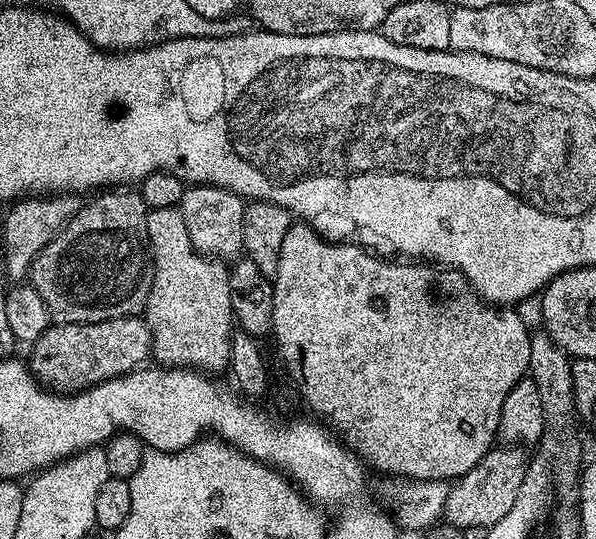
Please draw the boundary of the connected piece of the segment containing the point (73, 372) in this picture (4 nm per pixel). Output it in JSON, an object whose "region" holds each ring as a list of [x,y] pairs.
{"region":[[[138,315],[89,324],[57,323],[47,328],[31,350],[29,366],[37,381],[54,392],[74,393],[142,368],[150,360],[153,340],[144,316]]]}

